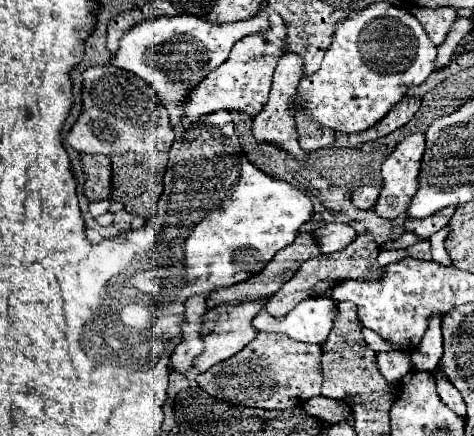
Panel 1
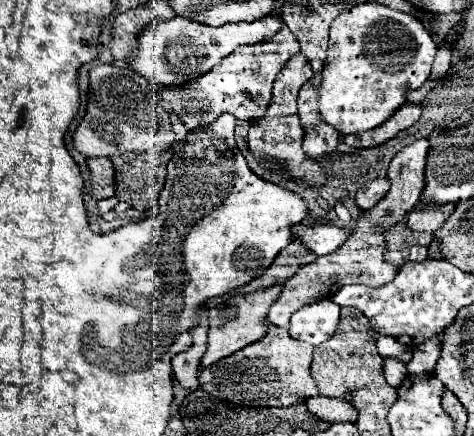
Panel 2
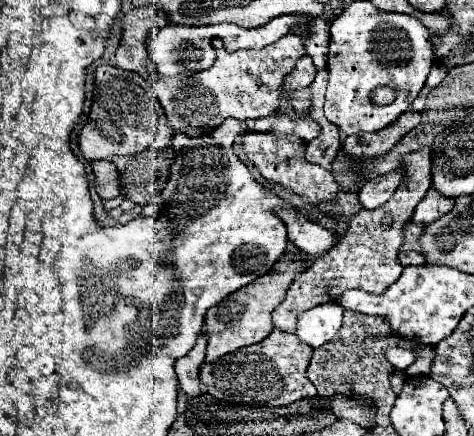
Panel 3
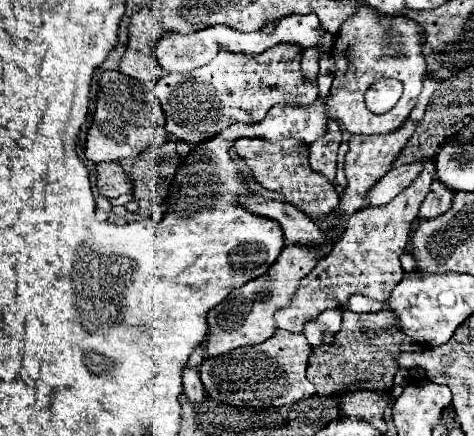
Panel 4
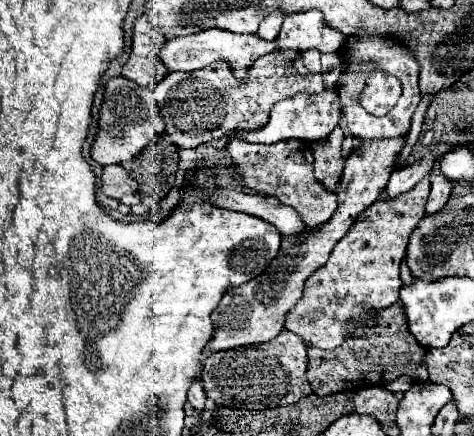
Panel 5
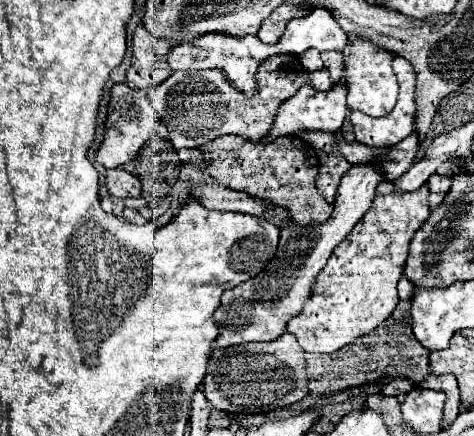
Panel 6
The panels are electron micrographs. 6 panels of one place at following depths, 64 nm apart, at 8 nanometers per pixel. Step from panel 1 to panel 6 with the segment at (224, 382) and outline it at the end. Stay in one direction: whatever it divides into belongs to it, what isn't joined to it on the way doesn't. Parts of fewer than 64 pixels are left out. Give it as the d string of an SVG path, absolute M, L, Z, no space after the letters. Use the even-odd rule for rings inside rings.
M290 332L272 342L252 342L252 350L246 344L218 348L208 360L202 390L214 408L236 414L270 412L296 404L308 394L304 350Z

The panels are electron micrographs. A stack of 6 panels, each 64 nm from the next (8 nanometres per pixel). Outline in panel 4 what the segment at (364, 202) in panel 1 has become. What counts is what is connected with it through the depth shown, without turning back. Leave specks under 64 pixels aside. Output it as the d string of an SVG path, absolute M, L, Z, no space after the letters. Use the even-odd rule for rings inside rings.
M422 162L404 164L400 168L392 168L380 182L376 182L368 192L368 206L388 204L396 194L400 194L422 170Z

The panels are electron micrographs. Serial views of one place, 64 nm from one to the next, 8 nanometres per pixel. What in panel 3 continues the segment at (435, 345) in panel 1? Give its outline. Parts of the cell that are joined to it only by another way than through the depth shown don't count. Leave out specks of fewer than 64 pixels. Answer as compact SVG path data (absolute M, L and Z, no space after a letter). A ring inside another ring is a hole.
M424 346L416 350L416 360L406 368L408 376L428 376L434 362L434 346Z

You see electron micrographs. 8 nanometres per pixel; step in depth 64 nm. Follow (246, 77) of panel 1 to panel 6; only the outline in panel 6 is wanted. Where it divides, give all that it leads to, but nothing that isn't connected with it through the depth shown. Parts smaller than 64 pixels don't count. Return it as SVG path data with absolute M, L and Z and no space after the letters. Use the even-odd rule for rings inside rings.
M280 54L270 56L258 66L254 98L248 98L244 92L234 88L232 82L218 68L174 72L168 80L150 88L148 96L150 102L154 100L154 96L164 96L160 102L152 104L170 132L172 146L180 150L180 148L200 148L226 134L236 134L256 142L270 130L280 102L292 98L304 84L312 84L316 90L330 90L334 86L332 80L328 80L326 70L308 72L302 68L300 58L296 54Z

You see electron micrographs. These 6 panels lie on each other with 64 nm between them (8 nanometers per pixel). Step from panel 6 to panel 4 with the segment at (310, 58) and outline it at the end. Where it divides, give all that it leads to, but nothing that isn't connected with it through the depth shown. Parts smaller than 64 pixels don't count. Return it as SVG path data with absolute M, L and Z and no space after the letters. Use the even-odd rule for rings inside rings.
M306 48L302 54L302 72L304 72L304 80L312 82L318 76L318 54L314 48Z

